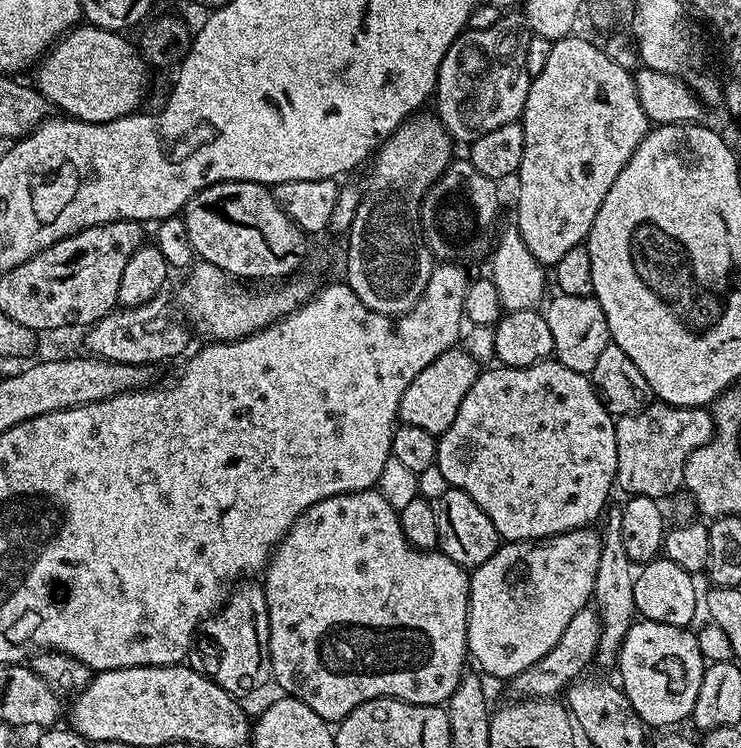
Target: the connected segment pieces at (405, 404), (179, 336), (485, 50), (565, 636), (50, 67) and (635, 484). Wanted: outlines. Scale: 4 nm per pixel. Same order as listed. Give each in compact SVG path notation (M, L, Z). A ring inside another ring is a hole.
M457 346L438 354L438 358L434 358L434 362L430 362L430 366L426 366L426 370L422 370L410 386L406 386L406 394L402 394L400 403L399 423L419 426L432 436L439 437L450 422L458 418L458 406L462 406L462 398L466 398L466 393L470 391L470 386L474 386L481 371L481 365L463 347Z
M157 298L148 304L133 308L120 308L103 316L99 322L87 329L87 351L101 360L149 366L157 366L156 364L162 363L163 360L172 360L175 356L183 357L189 351L190 328L182 316L180 321L175 306L164 299Z
M507 11L493 26L462 32L443 56L437 76L437 115L448 126L462 112L465 126L474 134L515 123L524 112L531 76L526 70L526 49L532 31L525 15Z
M592 606L578 610L578 614L570 618L566 630L562 630L562 638L558 638L554 650L550 650L550 654L534 662L534 666L530 666L522 674L512 677L510 687L517 692L515 695L520 698L552 698L563 693L568 685L585 671L583 668L592 659L594 661L597 659L599 637L600 613Z
M87 22L81 23L70 32L65 32L51 48L48 49L40 69L36 72L35 87L52 104L53 109L67 114L71 119L101 124L117 120L120 116L131 116L136 108L148 96L149 64L140 56L140 49L135 43L127 40L127 35L102 30Z
M649 402L641 412L615 417L618 466L615 487L628 496L645 496L663 501L684 486L686 458L712 440L712 414L707 407L676 408Z

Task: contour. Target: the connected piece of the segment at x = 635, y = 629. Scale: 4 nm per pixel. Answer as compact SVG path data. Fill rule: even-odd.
M641 619L633 623L626 634L619 659L619 683L649 729L668 730L671 724L680 724L683 720L685 723L691 717L706 667L702 650L698 650L695 631Z

